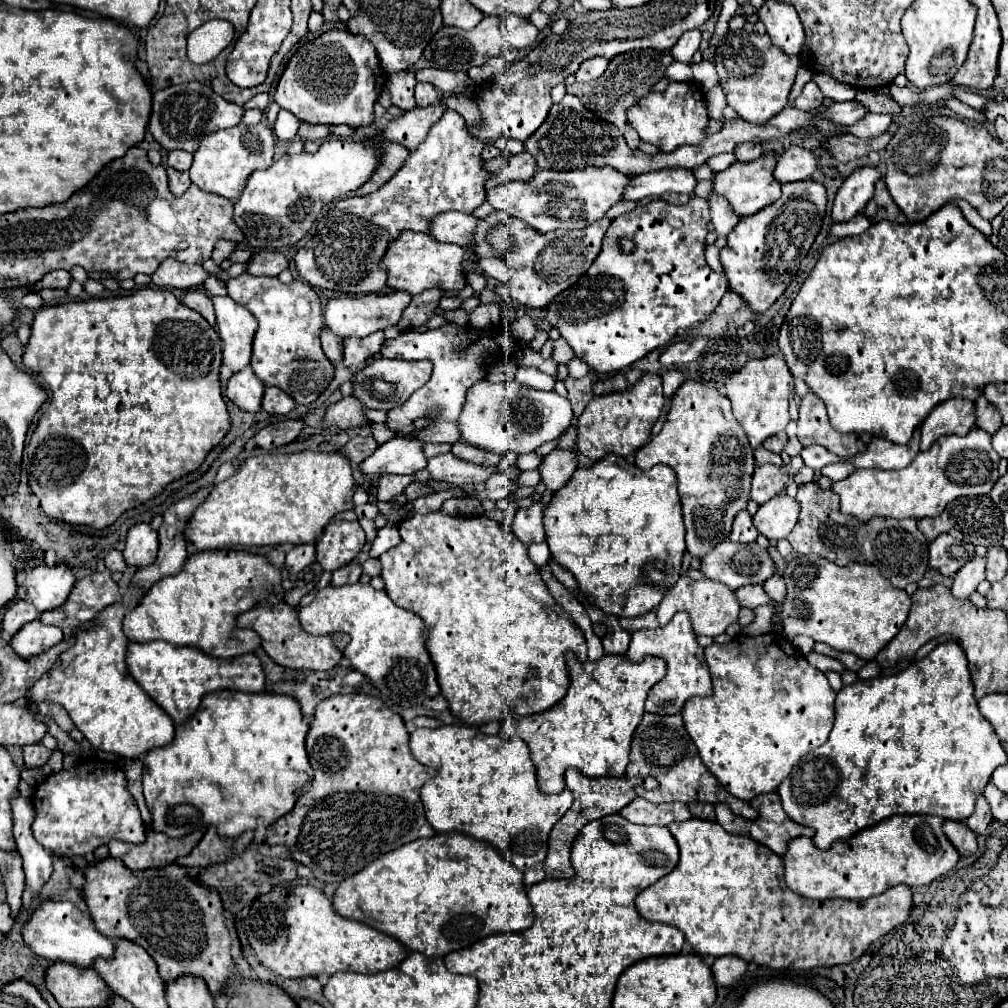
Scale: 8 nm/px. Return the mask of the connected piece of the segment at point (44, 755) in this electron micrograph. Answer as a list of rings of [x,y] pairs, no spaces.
[[[30,744],[30,746],[24,746],[24,764],[28,768],[34,768],[34,766],[44,766],[50,758],[50,750],[44,748],[42,744]]]

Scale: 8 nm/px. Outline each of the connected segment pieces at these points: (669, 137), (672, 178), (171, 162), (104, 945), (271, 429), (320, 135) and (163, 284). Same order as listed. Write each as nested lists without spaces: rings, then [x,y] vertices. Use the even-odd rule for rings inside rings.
[[[670,82],[664,92],[650,92],[640,98],[628,110],[628,124],[640,134],[642,142],[650,142],[662,152],[672,152],[684,144],[700,144],[706,138],[704,128],[708,124],[708,112],[704,92],[700,90],[700,100],[694,92],[696,86],[692,82]]]
[[[664,168],[656,172],[646,172],[634,176],[628,188],[624,190],[624,200],[644,200],[658,198],[666,192],[676,194],[692,194],[698,180],[688,168]]]
[[[174,150],[168,154],[168,166],[176,168],[178,172],[186,172],[192,166],[192,154],[182,152],[182,150]]]
[[[54,900],[42,902],[28,916],[22,928],[22,938],[34,954],[46,958],[48,962],[70,962],[86,968],[86,966],[92,966],[98,956],[100,958],[114,956],[112,940],[108,940],[94,928],[94,922],[88,910],[80,910],[72,902],[54,902]]]
[[[288,418],[288,420],[282,420],[282,422],[276,422],[276,424],[270,424],[270,426],[262,428],[256,434],[256,444],[258,444],[258,448],[274,450],[278,446],[294,442],[302,434],[302,430],[304,430],[302,420]]]
[[[300,124],[298,136],[308,142],[308,140],[326,140],[330,136],[330,126],[322,124]]]
[[[168,256],[160,268],[152,274],[152,282],[160,288],[196,288],[204,284],[204,280],[210,276],[200,264],[184,264],[178,262],[176,256]]]

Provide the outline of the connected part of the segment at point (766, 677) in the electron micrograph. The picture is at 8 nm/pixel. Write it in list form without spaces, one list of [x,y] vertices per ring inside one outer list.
[[[770,632],[758,638],[738,636],[728,644],[708,646],[704,656],[712,676],[714,694],[708,698],[686,700],[682,718],[712,776],[716,776],[732,796],[750,802],[758,794],[774,792],[802,756],[828,740],[834,724],[836,692],[830,688],[824,672],[810,666],[782,634]]]

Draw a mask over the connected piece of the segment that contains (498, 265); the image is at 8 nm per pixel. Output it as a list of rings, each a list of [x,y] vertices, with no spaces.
[[[485,258],[479,260],[479,267],[488,275],[499,282],[506,284],[508,282],[508,267],[505,262],[499,258]]]

